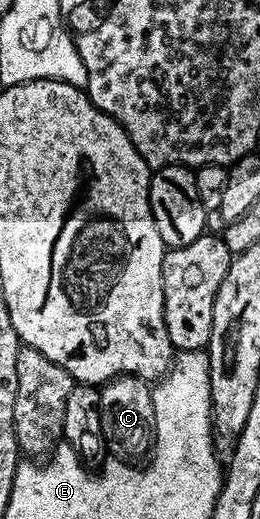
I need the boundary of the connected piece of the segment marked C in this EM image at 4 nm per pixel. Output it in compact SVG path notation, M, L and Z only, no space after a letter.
M119 374L104 383L100 391L99 408L108 453L118 462L144 463L150 457L155 441L155 408L150 383L134 374Z

